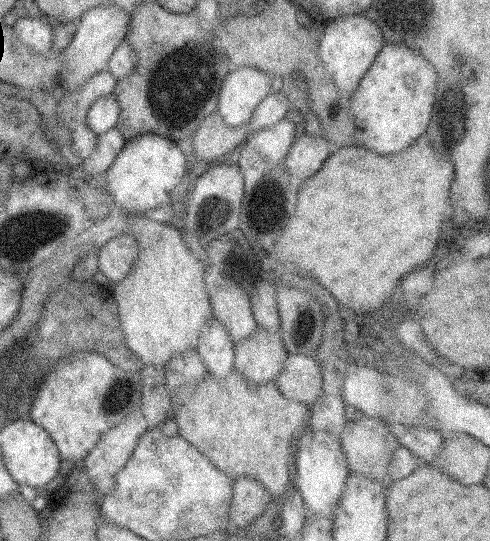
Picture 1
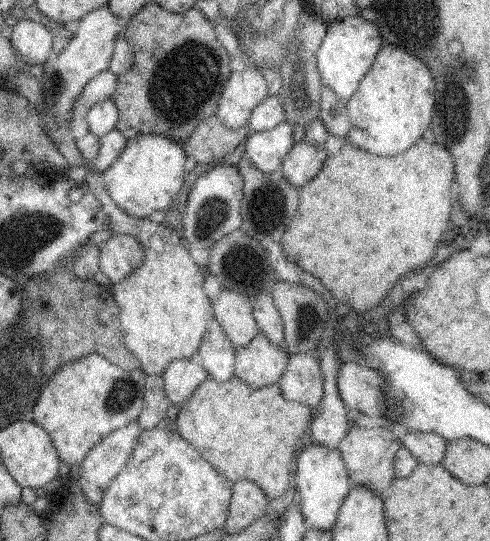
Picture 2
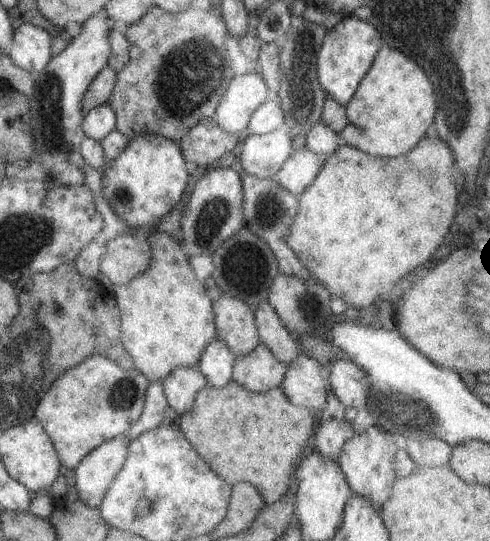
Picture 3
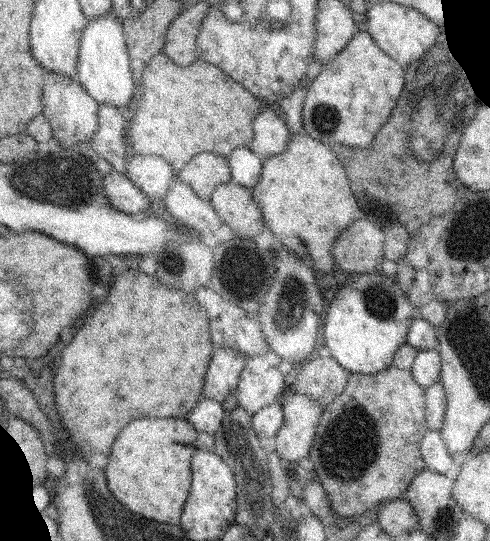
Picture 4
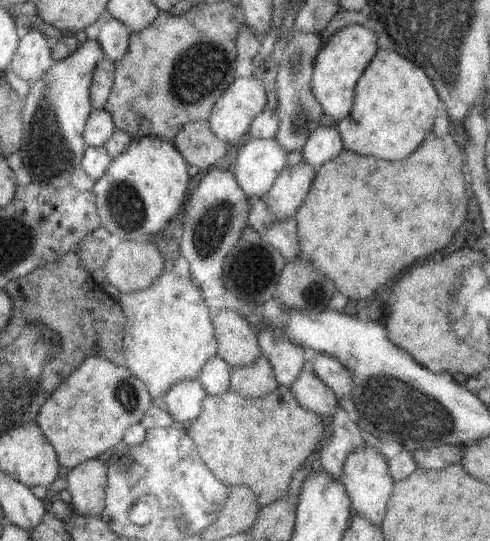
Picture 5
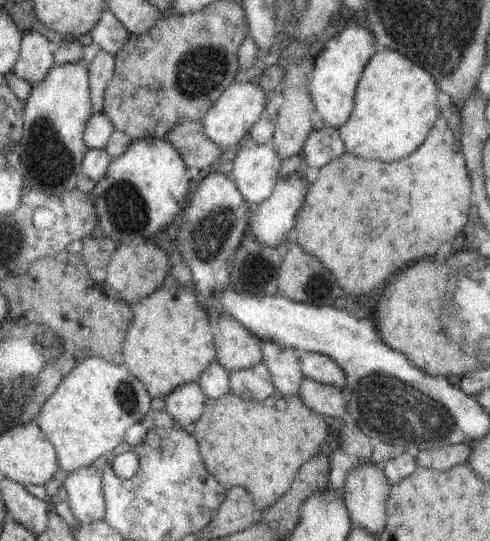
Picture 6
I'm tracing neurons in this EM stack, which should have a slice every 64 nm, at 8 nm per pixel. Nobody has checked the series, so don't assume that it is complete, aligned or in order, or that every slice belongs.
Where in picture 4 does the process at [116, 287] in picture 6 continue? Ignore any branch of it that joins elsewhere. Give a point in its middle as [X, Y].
[357, 248]

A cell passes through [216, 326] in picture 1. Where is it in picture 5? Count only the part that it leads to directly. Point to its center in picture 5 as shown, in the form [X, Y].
[215, 376]

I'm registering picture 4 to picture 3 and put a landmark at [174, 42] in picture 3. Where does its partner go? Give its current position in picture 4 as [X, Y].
[378, 470]

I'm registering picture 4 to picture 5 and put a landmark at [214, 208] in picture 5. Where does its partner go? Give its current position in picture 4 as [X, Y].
[292, 322]

